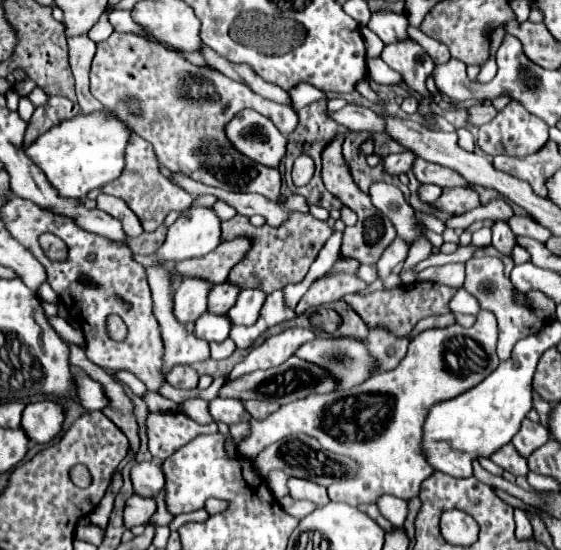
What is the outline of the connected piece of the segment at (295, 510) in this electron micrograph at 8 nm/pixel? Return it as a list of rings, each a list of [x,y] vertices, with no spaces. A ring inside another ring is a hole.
[[[289,495],[279,500],[279,504],[291,516],[301,520],[303,517],[314,511],[318,505],[312,502],[296,502]]]

